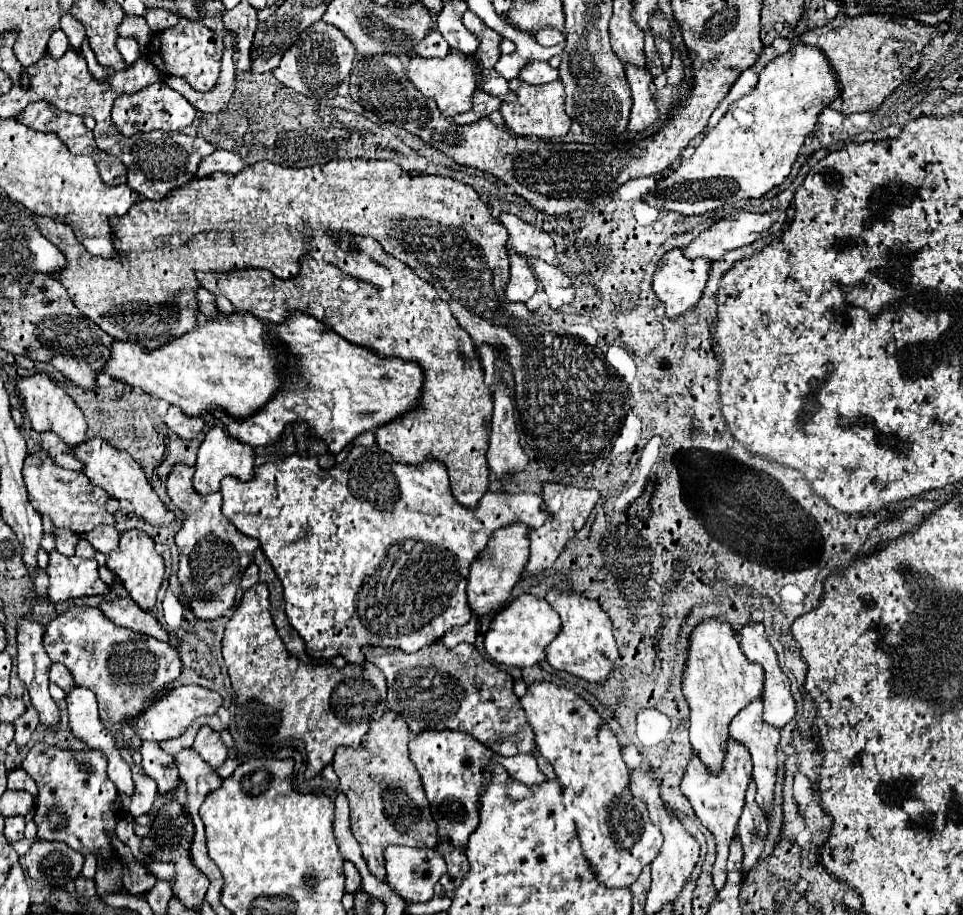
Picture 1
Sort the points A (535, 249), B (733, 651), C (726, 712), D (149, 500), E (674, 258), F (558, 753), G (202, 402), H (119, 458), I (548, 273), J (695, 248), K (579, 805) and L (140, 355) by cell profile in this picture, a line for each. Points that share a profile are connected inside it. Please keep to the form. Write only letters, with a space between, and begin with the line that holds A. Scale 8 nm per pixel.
A
B C
D H
E
F K
G L
I
J

